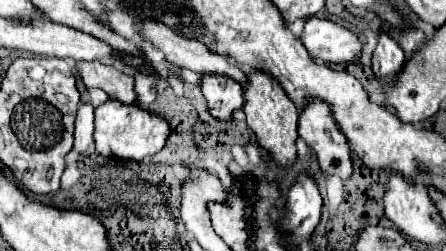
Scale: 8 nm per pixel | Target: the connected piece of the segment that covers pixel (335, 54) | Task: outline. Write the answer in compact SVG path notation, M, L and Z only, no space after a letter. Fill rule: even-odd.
M309 17L301 33L301 41L313 57L327 63L361 63L361 39L351 29L333 21Z

